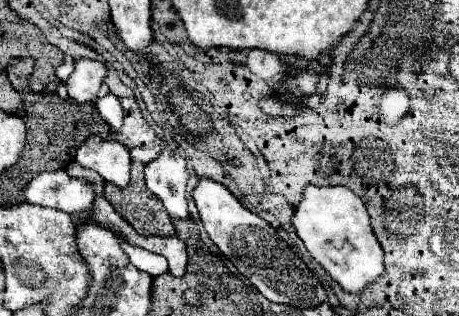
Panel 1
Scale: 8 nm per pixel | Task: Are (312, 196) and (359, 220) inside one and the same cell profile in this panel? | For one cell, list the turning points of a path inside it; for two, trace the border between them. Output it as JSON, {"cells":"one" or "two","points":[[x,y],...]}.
{"cells":"one","points":[[338,207]]}

